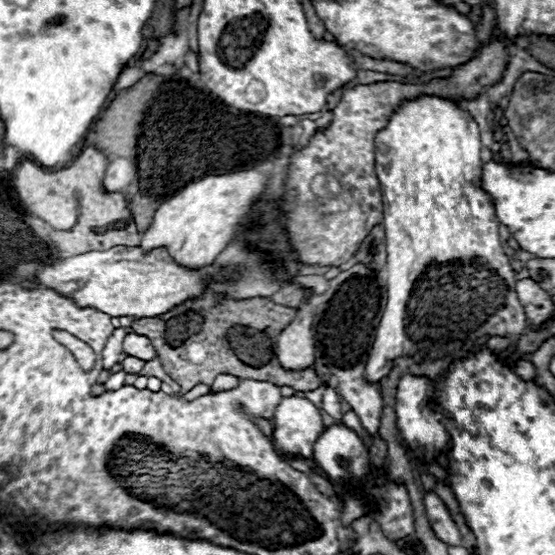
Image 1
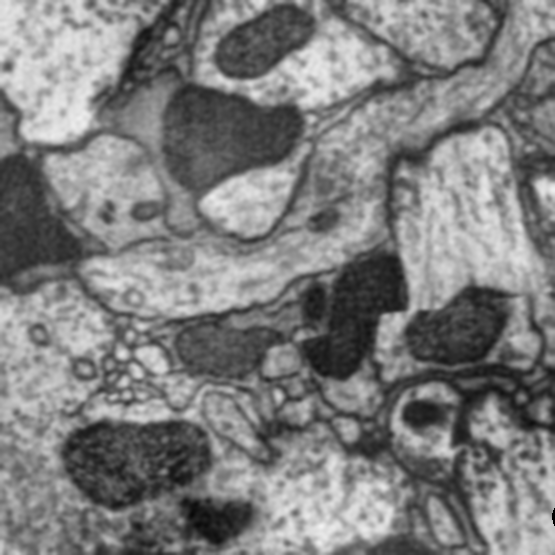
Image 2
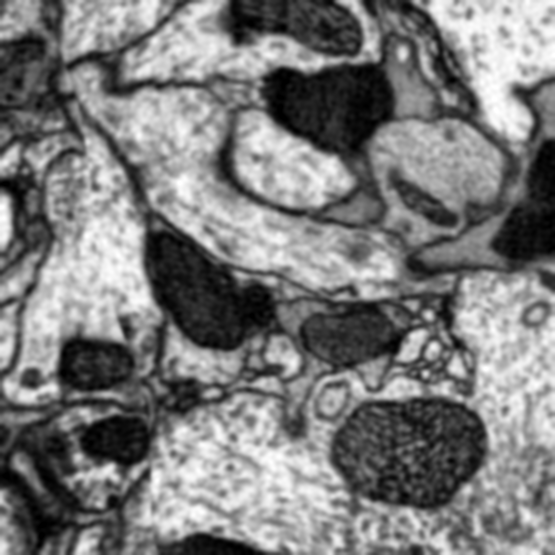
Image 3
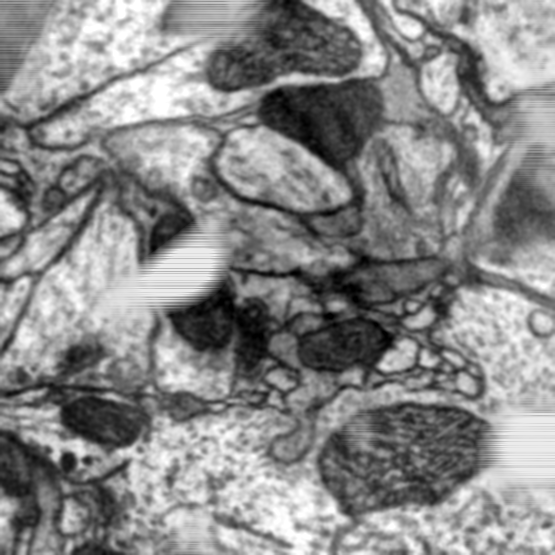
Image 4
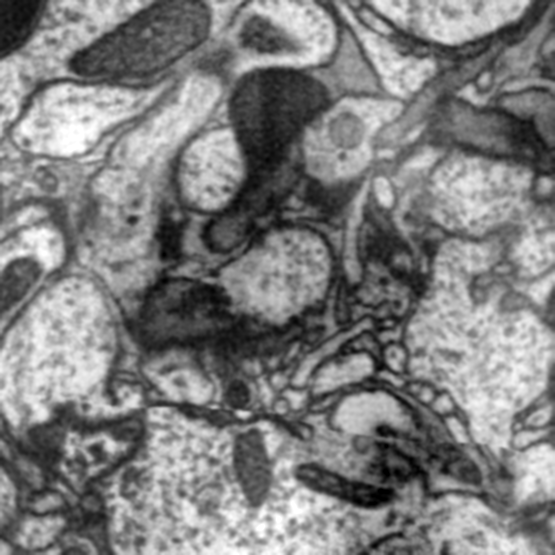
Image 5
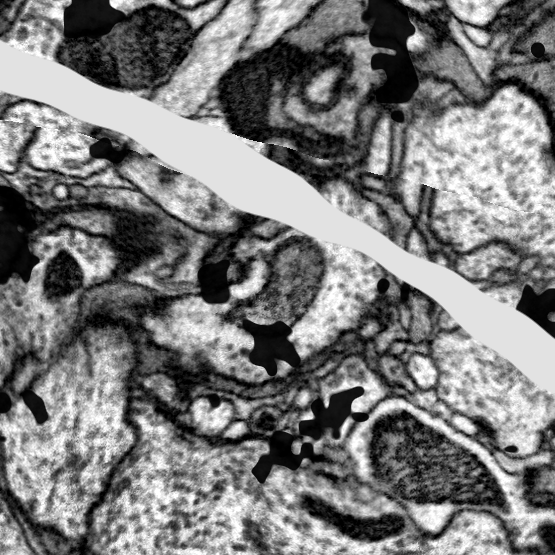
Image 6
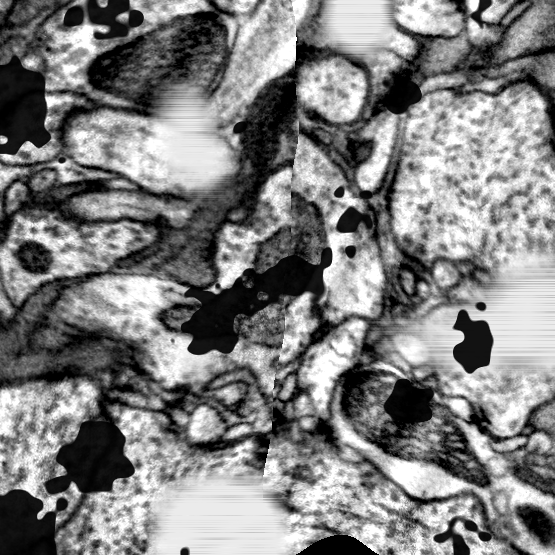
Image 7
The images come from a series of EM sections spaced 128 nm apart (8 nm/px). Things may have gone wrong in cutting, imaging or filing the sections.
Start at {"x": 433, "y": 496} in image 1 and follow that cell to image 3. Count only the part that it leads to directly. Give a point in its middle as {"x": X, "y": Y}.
{"x": 87, "y": 551}

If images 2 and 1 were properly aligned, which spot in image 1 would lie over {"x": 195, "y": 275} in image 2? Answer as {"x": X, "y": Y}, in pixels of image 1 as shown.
{"x": 172, "y": 273}

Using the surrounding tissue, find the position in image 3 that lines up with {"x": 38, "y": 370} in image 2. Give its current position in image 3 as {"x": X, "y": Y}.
{"x": 524, "y": 351}

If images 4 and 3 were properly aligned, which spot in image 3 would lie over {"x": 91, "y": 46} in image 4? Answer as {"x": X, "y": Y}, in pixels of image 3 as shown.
{"x": 101, "y": 15}

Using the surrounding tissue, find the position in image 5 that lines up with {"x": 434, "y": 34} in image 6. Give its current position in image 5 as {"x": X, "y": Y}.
{"x": 425, "y": 66}

